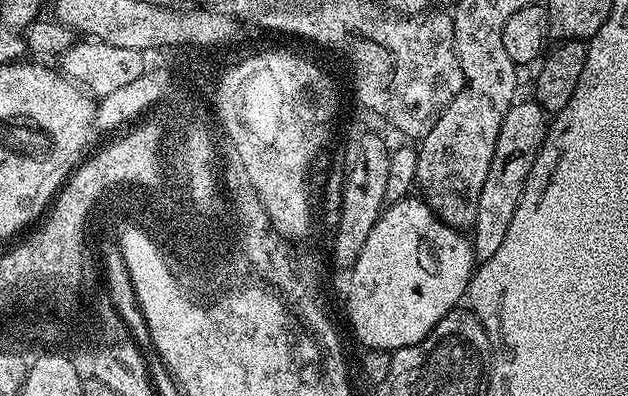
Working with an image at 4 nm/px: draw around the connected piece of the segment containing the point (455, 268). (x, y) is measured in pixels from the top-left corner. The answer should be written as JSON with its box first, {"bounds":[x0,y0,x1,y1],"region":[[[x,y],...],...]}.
{"bounds":[345,198,477,350],"region":[[[406,198],[395,203],[388,203],[384,207],[383,213],[380,214],[373,226],[373,230],[369,230],[369,239],[365,241],[365,246],[361,246],[357,266],[353,266],[353,286],[345,293],[345,316],[349,322],[351,319],[351,328],[355,331],[356,338],[364,344],[362,347],[367,350],[394,350],[421,342],[421,338],[425,338],[429,334],[429,330],[433,330],[433,326],[437,326],[437,322],[441,322],[441,318],[445,318],[445,314],[453,311],[466,297],[471,276],[477,267],[475,250],[471,246],[470,239],[462,231],[441,222],[441,218],[437,218],[435,212],[422,199],[413,199]]]}

